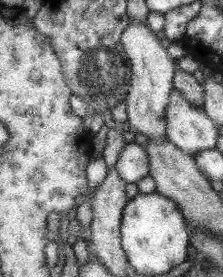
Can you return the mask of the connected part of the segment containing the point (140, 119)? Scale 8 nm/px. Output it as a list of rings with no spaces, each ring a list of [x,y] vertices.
[[[130,23],[122,34],[124,49],[132,63],[131,87],[128,89],[127,113],[131,131],[141,132],[149,138],[149,143],[167,141],[167,108],[171,92],[175,86],[175,62],[161,46],[159,38],[153,34],[147,23]]]

